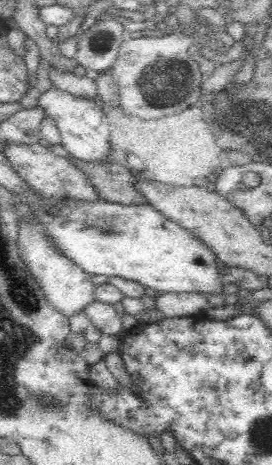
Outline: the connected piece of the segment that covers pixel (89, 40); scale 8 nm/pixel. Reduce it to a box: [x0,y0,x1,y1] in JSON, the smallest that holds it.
[73,18,128,73]

